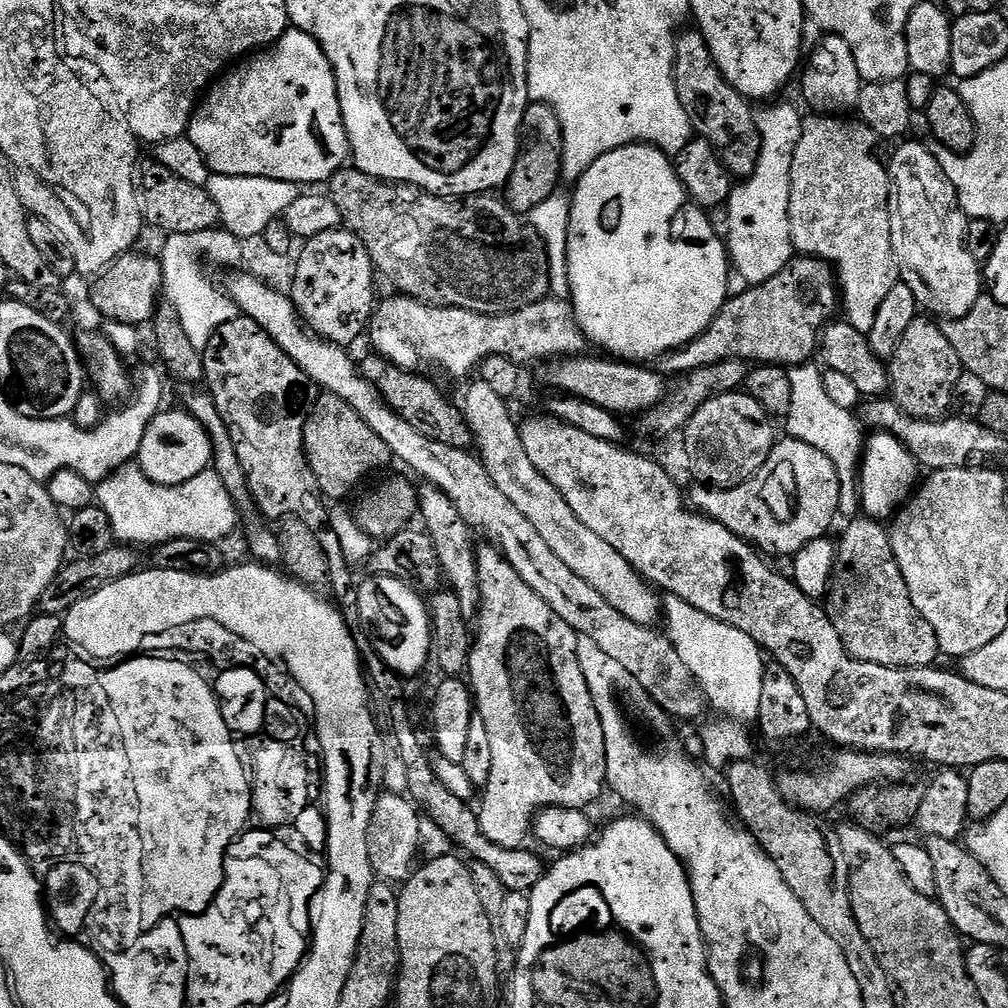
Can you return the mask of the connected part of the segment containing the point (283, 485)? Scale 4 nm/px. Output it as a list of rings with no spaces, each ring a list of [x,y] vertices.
[[[240,314],[237,318],[228,321],[222,327],[217,329],[217,332],[212,336],[209,342],[207,342],[207,348],[202,352],[204,358],[204,382],[206,385],[207,391],[213,396],[213,400],[216,404],[216,408],[223,419],[223,422],[226,424],[232,440],[235,444],[235,448],[238,454],[238,460],[245,470],[245,474],[248,478],[248,486],[250,493],[254,499],[254,503],[259,510],[259,513],[265,519],[276,520],[275,522],[285,520],[285,519],[300,519],[311,529],[317,531],[317,536],[319,538],[319,544],[322,546],[323,552],[326,554],[326,560],[329,563],[330,567],[330,592],[331,595],[334,594],[333,601],[335,602],[340,613],[343,615],[344,621],[347,623],[348,629],[350,629],[354,634],[354,626],[364,626],[361,618],[360,602],[359,602],[359,592],[357,581],[354,582],[354,572],[352,565],[346,562],[346,556],[342,551],[342,544],[338,539],[338,534],[334,533],[330,524],[330,510],[326,501],[326,497],[321,490],[321,487],[318,486],[318,480],[314,476],[313,470],[310,469],[309,460],[305,456],[304,450],[304,430],[305,424],[309,418],[309,412],[313,408],[314,402],[317,400],[320,389],[317,387],[316,383],[309,377],[304,370],[272,338],[270,338],[268,332],[258,325],[258,322],[254,322],[253,319],[248,318],[247,316]]]

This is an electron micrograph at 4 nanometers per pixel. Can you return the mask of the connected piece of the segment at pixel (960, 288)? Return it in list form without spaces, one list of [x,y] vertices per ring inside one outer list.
[[[918,142],[904,143],[888,160],[889,180],[892,183],[893,201],[891,214],[891,246],[894,247],[896,264],[899,266],[901,281],[910,286],[911,292],[914,294],[917,303],[924,309],[924,307],[934,313],[940,318],[945,319],[960,319],[973,309],[974,302],[982,295],[984,290],[984,278],[982,275],[982,268],[980,262],[974,259],[970,254],[969,248],[966,246],[966,234],[968,233],[968,217],[961,208],[959,189],[954,187],[950,182],[950,178],[946,176],[946,172],[942,170],[941,164],[934,158],[931,149],[925,144]]]

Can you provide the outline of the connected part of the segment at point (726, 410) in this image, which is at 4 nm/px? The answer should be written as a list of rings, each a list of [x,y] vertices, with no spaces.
[[[737,390],[710,398],[684,427],[684,452],[699,483],[714,488],[733,488],[752,479],[764,465],[778,435],[772,429],[773,417],[747,391]]]

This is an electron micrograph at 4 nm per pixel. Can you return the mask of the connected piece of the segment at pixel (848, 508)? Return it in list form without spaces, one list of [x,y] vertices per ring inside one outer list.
[[[809,362],[788,368],[790,378],[791,401],[786,417],[788,423],[787,435],[794,440],[801,440],[814,450],[822,450],[830,462],[834,462],[834,470],[838,470],[840,483],[839,515],[844,518],[856,518],[861,515],[860,502],[860,462],[866,443],[865,433],[860,433],[860,424],[853,413],[847,408],[838,406],[826,394],[824,372],[815,368],[815,363]]]

